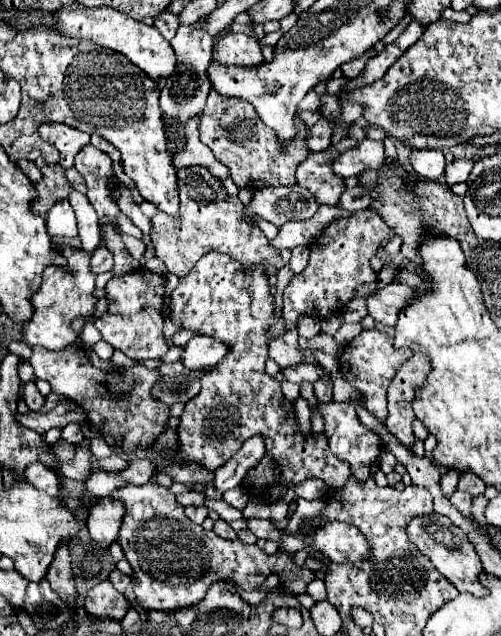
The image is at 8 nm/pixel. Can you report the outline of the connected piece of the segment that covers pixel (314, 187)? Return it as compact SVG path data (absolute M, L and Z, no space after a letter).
M343 138L339 144L331 144L327 150L312 152L297 168L297 184L307 188L317 204L337 206L339 196L345 192L345 180L333 172L333 162L343 152L357 148L357 140Z

